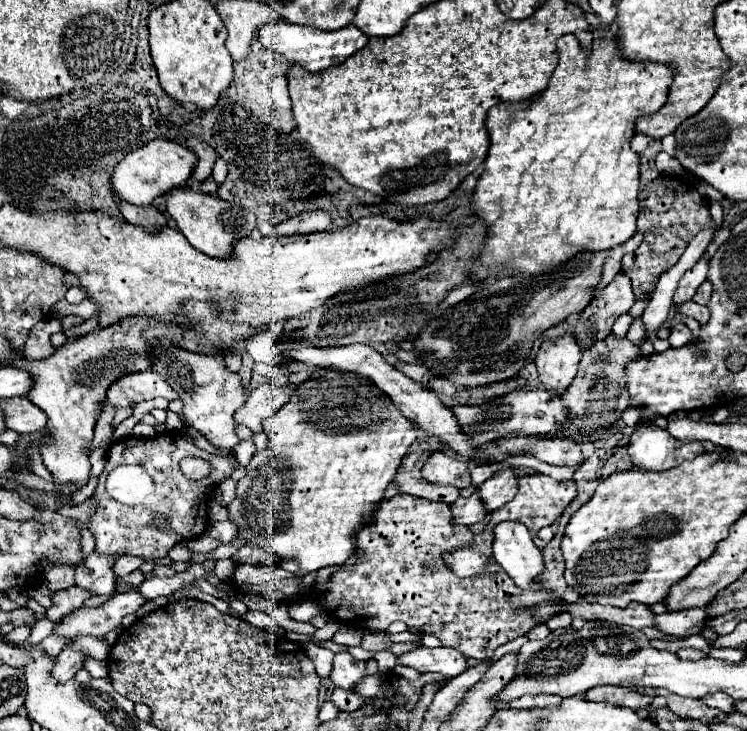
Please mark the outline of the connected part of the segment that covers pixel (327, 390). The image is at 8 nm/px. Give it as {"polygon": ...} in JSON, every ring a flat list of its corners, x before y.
{"polygon":[[325,372,321,378,317,380,307,380,303,382,299,388,295,388,295,392,291,394,291,400,277,410,275,414,271,414,265,422,263,422,263,430,269,436,269,444,265,450,255,452,255,456,251,458,251,462,247,464,247,474,245,478,241,478,237,482,237,494,235,500,227,506,229,510,229,520,237,526,237,538,245,542,245,546,261,546,265,552,273,552,277,558,281,560,295,560,299,564,299,570,295,572,297,578,305,576,307,572,325,568,325,566,333,566,333,564,345,564,353,554,355,554,355,540,357,540,357,532,371,526,375,510,383,498,385,488,389,486,389,482,393,482,395,472,403,460,403,456,409,452,409,446,417,440,417,430,411,422,407,422,407,418,403,418,403,414,399,414,399,410,393,406,391,398,387,398,369,378,363,378,359,374,343,374,343,372]]}

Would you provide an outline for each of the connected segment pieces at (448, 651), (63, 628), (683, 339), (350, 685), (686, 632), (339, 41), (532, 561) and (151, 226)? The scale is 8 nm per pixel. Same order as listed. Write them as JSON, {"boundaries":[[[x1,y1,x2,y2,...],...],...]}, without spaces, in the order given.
{"boundaries":[[[415,648,397,656,397,662,419,672,439,672,443,676,455,676,467,670,467,658,455,648]],[[137,590,115,594,97,608,77,608,71,614,63,616,55,624,53,634,67,640,75,640,79,636,93,636,105,640,107,632,119,628,123,616,135,612,141,604,145,604,145,598]],[[675,324,671,328,671,336,669,336,669,344,673,348,683,348,687,346,691,340,691,330,685,326,685,324]],[[339,652,335,654,333,660,333,670,331,670,331,680,335,686,347,690,347,692,355,692,357,682,365,676,367,670,367,662,363,660,355,660,349,652]],[[683,610,683,614,655,614,655,628,663,634,687,638,691,634,701,634,705,626,705,610]],[[277,18,275,22,269,22,267,26,263,26,259,30,259,42,269,50,279,52,287,62,299,64,307,72,321,72,321,70,327,70,331,66,345,62,345,58,349,58,351,54,361,50,369,42,369,38,353,24,345,26,341,30,323,32,323,30,315,30,311,26,295,26,295,24,289,24,285,20]],[[505,520,505,522,495,524,493,536,495,536,495,540,493,540,493,558,513,578,513,582,519,588,527,588,543,572,543,556,541,556,541,550,533,544,527,526,521,524,521,522]],[[119,202,119,208,121,208,121,214,125,216,127,222,143,226,149,234,155,234,167,226,167,218,155,206,139,208,139,206,131,206,127,202]]]}

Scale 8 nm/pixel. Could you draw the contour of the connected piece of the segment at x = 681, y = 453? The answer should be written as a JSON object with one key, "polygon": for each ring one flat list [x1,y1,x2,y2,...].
{"polygon":[[637,426,629,440,631,462,641,470,669,470,701,452,701,442,679,442,659,426]]}

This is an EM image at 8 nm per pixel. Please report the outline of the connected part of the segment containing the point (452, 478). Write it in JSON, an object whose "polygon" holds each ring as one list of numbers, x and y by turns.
{"polygon":[[435,452,429,456,421,470,423,478,427,482,437,482,437,484,453,484,457,488,465,488,471,484,469,476,469,464,453,458,449,452]]}

